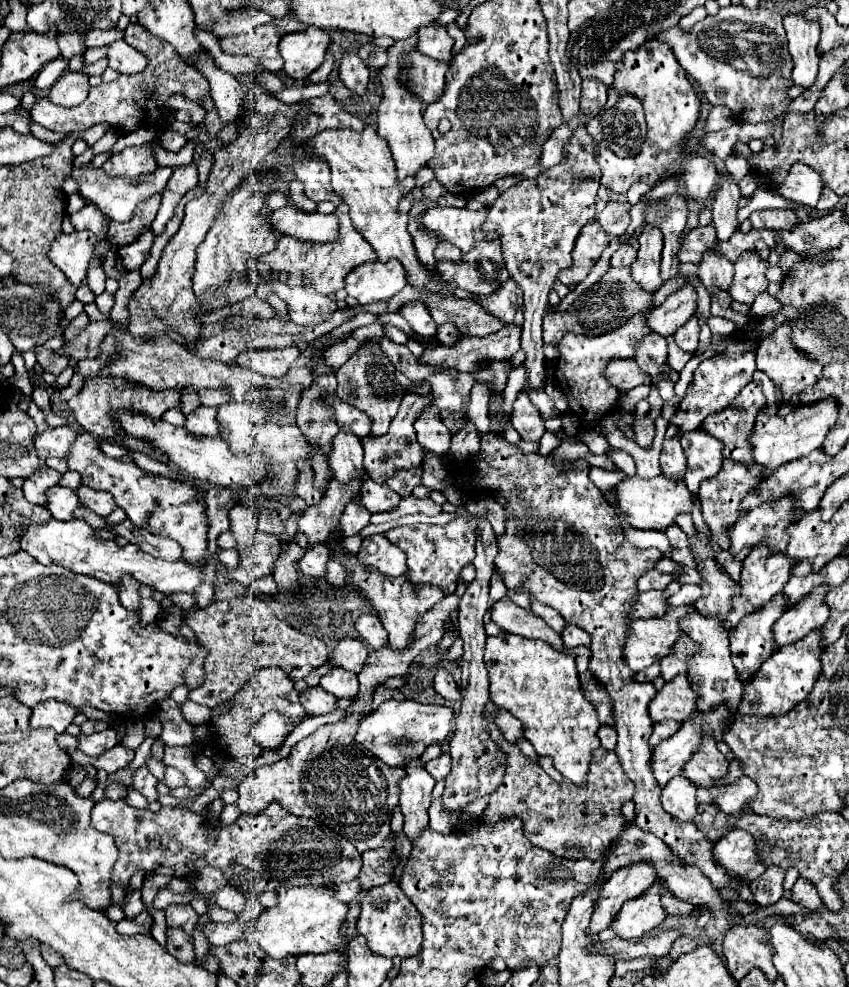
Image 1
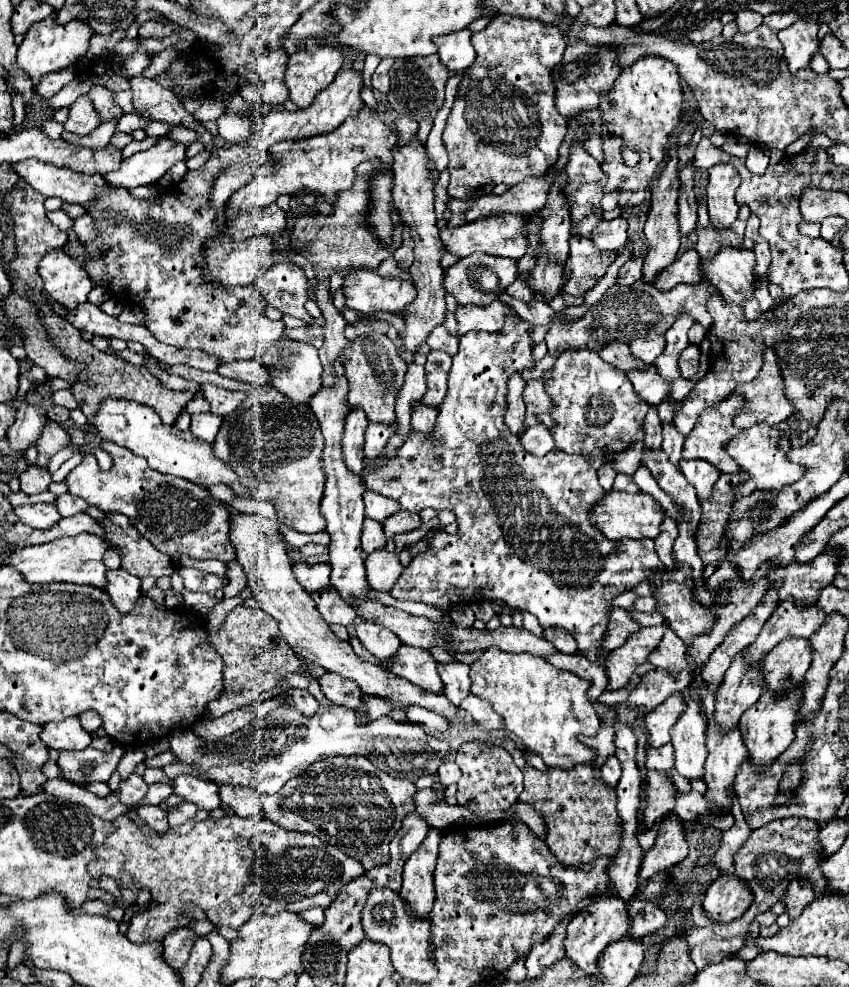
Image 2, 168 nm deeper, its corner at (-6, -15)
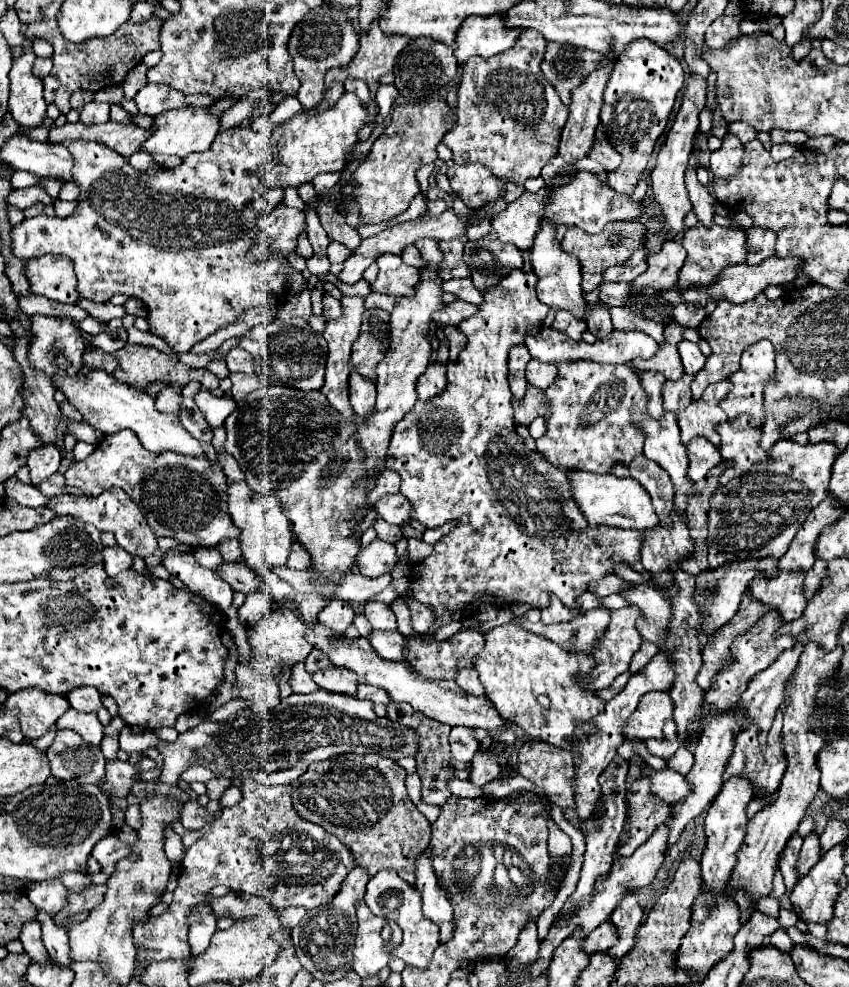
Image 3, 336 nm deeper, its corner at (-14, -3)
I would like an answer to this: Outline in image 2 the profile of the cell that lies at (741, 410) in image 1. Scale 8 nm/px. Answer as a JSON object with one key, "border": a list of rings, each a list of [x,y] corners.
{"border":[[[731,393],[719,405],[703,409],[693,431],[685,437],[683,459],[705,459],[705,461],[713,463],[721,473],[741,473],[739,465],[727,455],[727,451],[723,451],[723,443],[727,443],[727,439],[733,439],[739,433],[739,429],[733,425],[733,417],[741,409],[741,405],[743,405],[743,399],[739,399],[739,395],[735,395],[735,393]]]}

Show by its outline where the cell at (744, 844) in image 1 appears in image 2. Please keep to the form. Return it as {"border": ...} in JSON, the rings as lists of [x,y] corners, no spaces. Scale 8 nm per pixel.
{"border":[[[721,875],[705,893],[703,911],[713,923],[731,923],[751,905],[751,891],[737,875]]]}

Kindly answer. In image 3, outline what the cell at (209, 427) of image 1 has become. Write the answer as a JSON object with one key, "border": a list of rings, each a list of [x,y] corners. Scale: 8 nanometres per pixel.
{"border":[[[199,391],[195,395],[195,403],[199,407],[199,411],[203,413],[205,421],[215,429],[215,427],[223,427],[223,421],[227,419],[227,415],[231,415],[237,407],[237,403],[231,397],[213,397],[209,391]]]}

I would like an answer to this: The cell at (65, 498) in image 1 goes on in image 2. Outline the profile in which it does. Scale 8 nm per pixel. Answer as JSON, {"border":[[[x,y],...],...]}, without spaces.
{"border":[[[37,503],[37,505],[23,505],[23,507],[13,507],[15,515],[19,517],[21,523],[35,527],[35,529],[49,529],[55,525],[61,515],[51,503]]]}

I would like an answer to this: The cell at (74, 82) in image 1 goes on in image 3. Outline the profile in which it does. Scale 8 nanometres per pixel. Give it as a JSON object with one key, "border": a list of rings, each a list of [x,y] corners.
{"border":[[[89,101],[81,109],[79,121],[85,125],[99,125],[109,121],[109,103],[99,103],[99,101]]]}

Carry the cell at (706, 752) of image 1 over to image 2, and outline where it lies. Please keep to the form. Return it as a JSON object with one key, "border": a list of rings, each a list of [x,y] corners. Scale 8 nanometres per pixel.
{"border":[[[689,689],[683,691],[685,711],[671,729],[671,743],[675,747],[675,769],[679,775],[693,779],[703,777],[703,763],[707,759],[707,721],[701,713],[699,695]]]}

